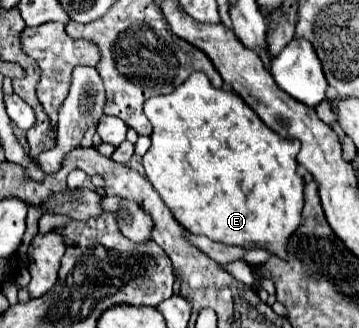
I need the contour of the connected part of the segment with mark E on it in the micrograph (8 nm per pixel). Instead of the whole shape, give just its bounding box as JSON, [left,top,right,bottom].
[141,71,303,259]

